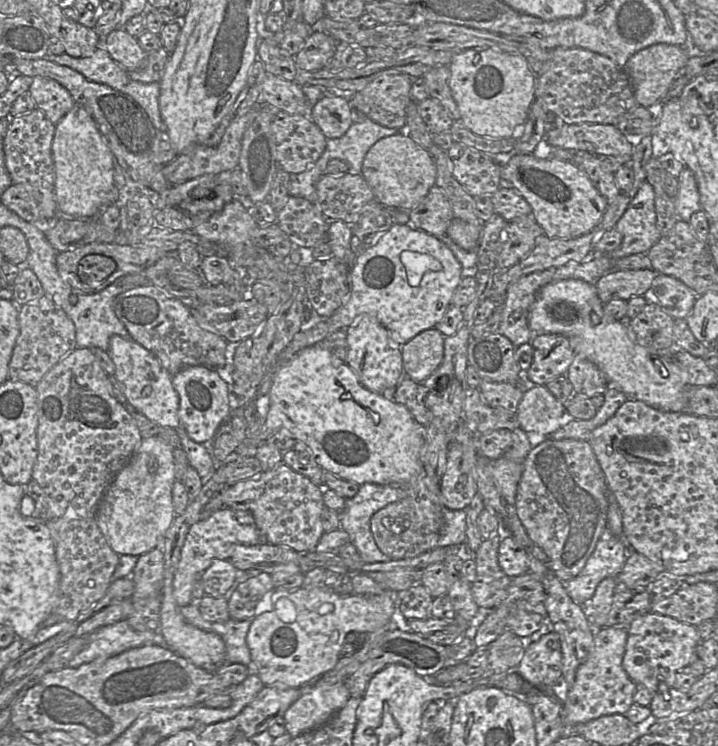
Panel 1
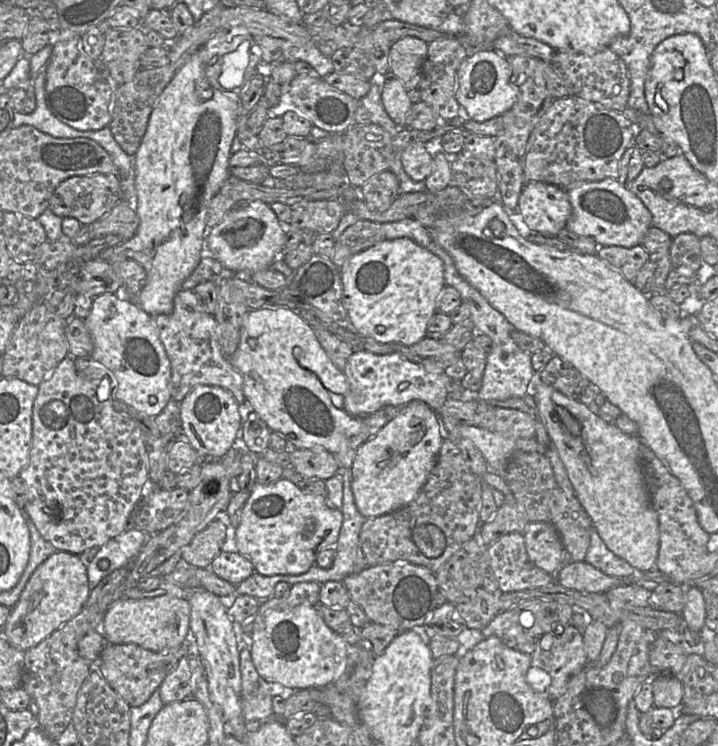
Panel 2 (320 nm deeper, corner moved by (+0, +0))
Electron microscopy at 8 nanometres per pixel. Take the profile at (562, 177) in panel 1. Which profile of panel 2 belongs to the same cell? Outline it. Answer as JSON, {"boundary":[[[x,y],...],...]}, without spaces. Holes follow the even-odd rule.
{"boundary":[[[617,179],[573,183],[566,191],[572,211],[565,228],[575,234],[592,237],[599,246],[640,245],[652,226],[652,215],[648,208]]]}

